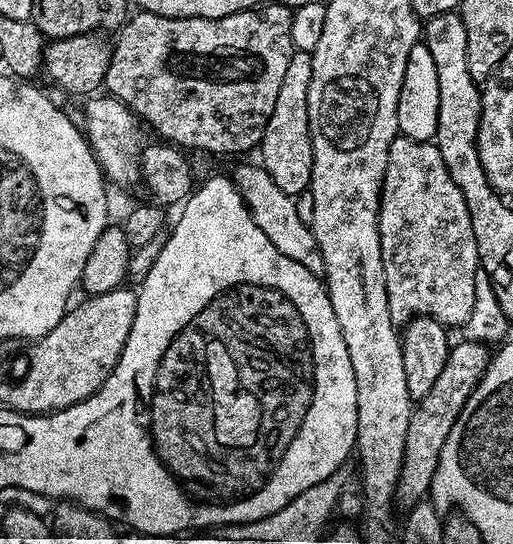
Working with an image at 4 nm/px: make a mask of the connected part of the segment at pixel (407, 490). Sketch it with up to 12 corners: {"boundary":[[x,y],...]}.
{"boundary":[[460,340],[415,403],[394,495],[412,508],[442,470],[446,436],[484,377],[485,344]]}

